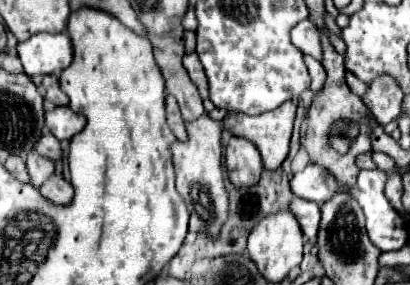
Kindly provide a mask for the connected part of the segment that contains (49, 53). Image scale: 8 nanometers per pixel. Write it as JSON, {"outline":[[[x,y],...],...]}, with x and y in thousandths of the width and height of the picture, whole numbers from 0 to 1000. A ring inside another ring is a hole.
{"outline":[[[88,116],[78,137],[54,151],[54,228],[63,228],[63,263],[117,263],[137,256],[146,263],[151,242],[161,242],[176,221],[176,151],[161,116]]]}

